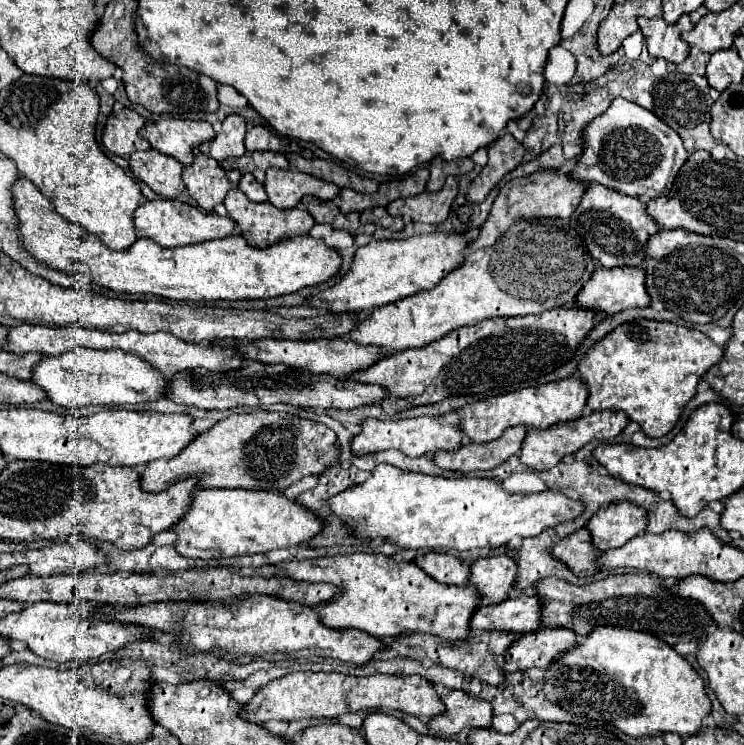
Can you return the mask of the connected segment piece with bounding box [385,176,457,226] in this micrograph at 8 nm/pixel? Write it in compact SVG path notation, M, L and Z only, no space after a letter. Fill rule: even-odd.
M449 176L445 186L439 192L423 192L419 196L403 200L393 200L387 204L387 212L391 216L405 216L413 222L425 222L425 224L441 224L449 216L451 202L457 196L457 178Z

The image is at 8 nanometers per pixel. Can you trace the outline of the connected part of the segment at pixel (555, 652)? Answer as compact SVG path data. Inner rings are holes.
M539 628L537 632L519 636L511 648L509 656L521 670L541 668L547 670L559 654L573 650L577 644L577 634L567 628Z

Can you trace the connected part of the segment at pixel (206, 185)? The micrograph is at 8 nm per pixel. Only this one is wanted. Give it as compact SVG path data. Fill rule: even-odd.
M193 150L195 160L183 168L183 182L189 196L207 212L223 202L229 190L239 186L239 170L223 170L211 156Z

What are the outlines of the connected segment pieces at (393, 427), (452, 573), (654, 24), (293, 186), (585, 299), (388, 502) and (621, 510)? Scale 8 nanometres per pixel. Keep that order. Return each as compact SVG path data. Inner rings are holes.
M369 418L363 424L363 432L359 436L353 438L351 450L355 456L365 456L369 452L379 452L379 450L401 450L403 454L417 458L423 456L427 452L439 452L439 450L457 450L463 444L463 432L459 430L459 426L451 426L451 424L441 424L437 418L409 418L409 420L375 420Z
M429 552L415 558L415 564L427 572L431 578L443 584L465 584L469 580L469 566L465 566L457 556L453 554L437 554Z
M661 16L639 18L637 22L653 58L663 58L673 64L681 64L687 58L689 44L681 40L681 30L677 26L669 26Z
M271 168L267 170L265 192L269 202L281 210L295 208L303 196L315 196L319 200L333 200L339 194L339 186L319 180L315 176L297 172L297 170L281 170Z
M597 268L591 276L591 280L583 286L583 290L577 294L575 304L581 308L593 308L603 314L617 314L627 308L647 308L651 304L651 298L645 290L645 272L641 268Z
M379 464L363 484L329 498L329 508L345 518L355 534L383 538L407 550L471 550L497 548L515 536L539 536L543 530L583 514L581 500L571 500L563 492L511 494L499 480L491 478L443 478Z
M631 502L603 506L587 524L593 546L601 552L619 548L627 540L645 534L647 512Z

